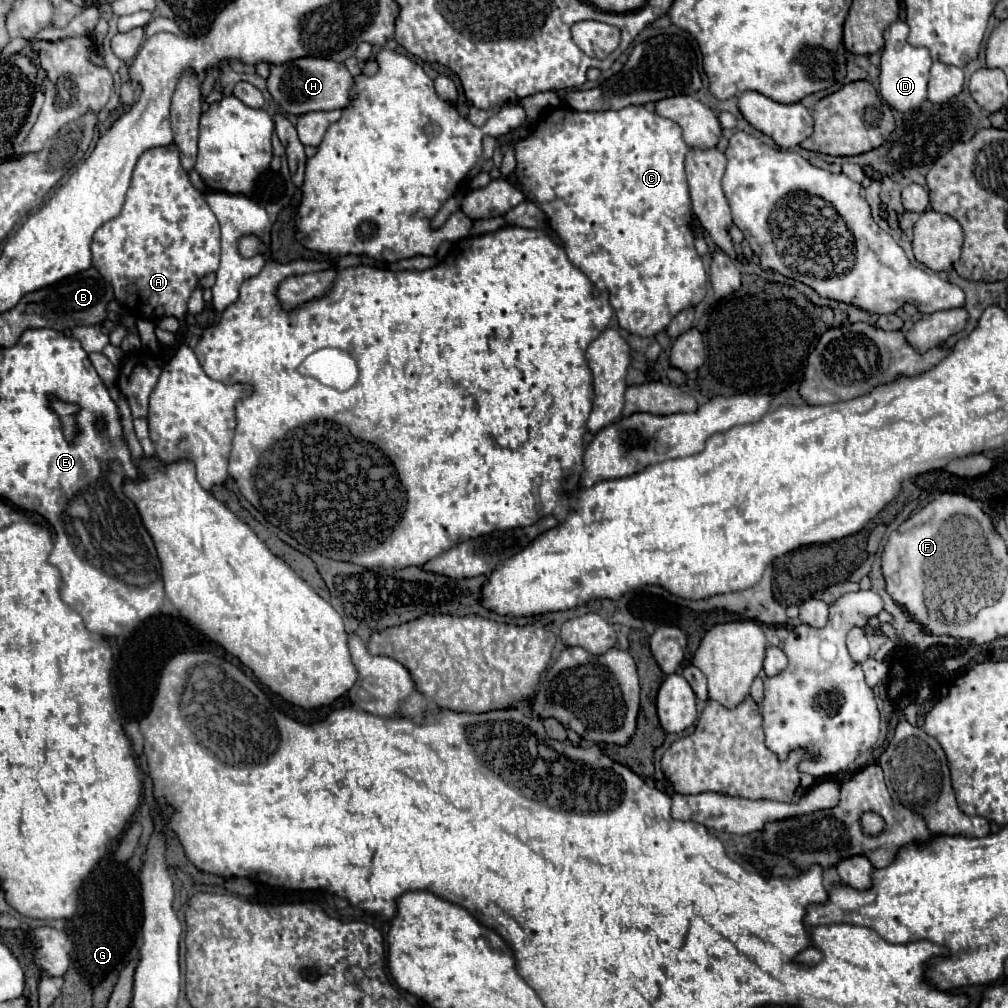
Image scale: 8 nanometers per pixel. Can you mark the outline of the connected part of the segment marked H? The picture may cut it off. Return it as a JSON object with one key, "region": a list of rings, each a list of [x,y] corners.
{"region":[[[298,58],[280,66],[272,66],[266,86],[282,114],[302,116],[318,110],[346,108],[352,102],[350,92],[354,86],[354,78],[344,64],[338,64],[330,58]]]}

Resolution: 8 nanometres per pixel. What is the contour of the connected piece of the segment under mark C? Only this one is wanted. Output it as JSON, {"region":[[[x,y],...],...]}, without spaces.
{"region":[[[626,106],[622,110],[602,110],[602,112],[578,112],[572,108],[550,108],[538,120],[534,132],[514,144],[514,154],[518,160],[518,166],[514,172],[518,176],[520,192],[524,192],[526,200],[534,202],[546,214],[552,230],[560,236],[564,244],[568,260],[592,280],[594,290],[610,294],[610,304],[616,312],[618,324],[630,334],[656,336],[668,326],[668,322],[678,312],[696,306],[706,296],[706,270],[704,270],[702,258],[698,256],[694,248],[694,234],[688,232],[688,228],[684,228],[684,224],[688,224],[688,212],[692,210],[690,196],[688,196],[688,184],[686,184],[686,172],[684,172],[684,158],[688,152],[690,152],[690,146],[682,140],[680,126],[668,118],[648,112],[644,106]]]}

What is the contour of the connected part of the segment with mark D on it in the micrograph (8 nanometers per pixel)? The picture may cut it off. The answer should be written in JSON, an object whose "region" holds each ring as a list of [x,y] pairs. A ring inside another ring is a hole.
{"region":[[[896,20],[890,24],[884,32],[884,52],[882,52],[882,64],[880,64],[880,94],[882,98],[896,110],[910,110],[918,108],[926,100],[926,86],[930,78],[930,64],[932,58],[926,48],[916,48],[908,44],[908,24],[904,20]]]}

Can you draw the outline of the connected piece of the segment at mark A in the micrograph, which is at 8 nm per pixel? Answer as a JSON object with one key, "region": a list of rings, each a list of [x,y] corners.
{"region":[[[176,146],[146,150],[132,172],[132,182],[126,194],[122,212],[102,224],[92,240],[92,266],[112,284],[116,300],[134,316],[146,320],[160,320],[164,316],[182,318],[186,304],[198,280],[210,272],[216,272],[220,260],[220,228],[214,220],[214,212],[206,204],[204,196],[190,184],[188,172],[180,164]]]}

